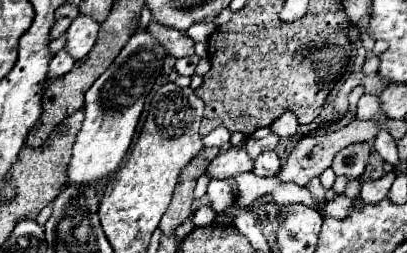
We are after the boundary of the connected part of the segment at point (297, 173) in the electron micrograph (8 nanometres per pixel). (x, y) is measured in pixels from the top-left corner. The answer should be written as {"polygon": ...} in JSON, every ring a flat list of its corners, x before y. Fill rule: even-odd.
{"polygon":[[351,119,351,121,349,121,345,127,341,127,341,129,329,131,329,133,319,135,319,137,303,137,303,139,299,139,299,141,295,143,293,151,287,155,287,159,285,159,285,163,283,163,283,167,281,167,279,175,277,175,277,179,279,179,281,183,305,185,311,177,321,175,321,171,331,165,331,159,333,159,333,155,335,155,339,149,343,149,343,147,347,147,347,145,351,145,351,143,355,143,355,141,371,141,371,139,375,139,375,137,377,137,377,127,379,127,379,123,377,123,375,119,369,119,369,121]]}

